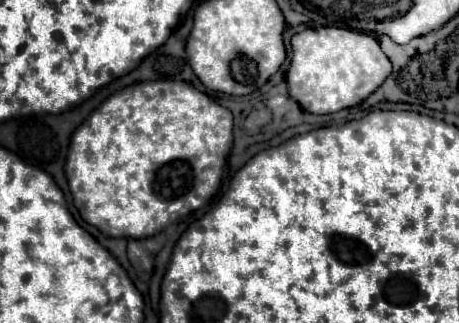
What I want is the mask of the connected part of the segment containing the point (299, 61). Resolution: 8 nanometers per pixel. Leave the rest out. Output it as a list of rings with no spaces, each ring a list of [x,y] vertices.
[[[323,26],[309,28],[291,38],[293,60],[287,70],[289,96],[311,114],[333,114],[343,108],[361,104],[391,74],[391,62],[379,42],[361,32],[347,28]]]

